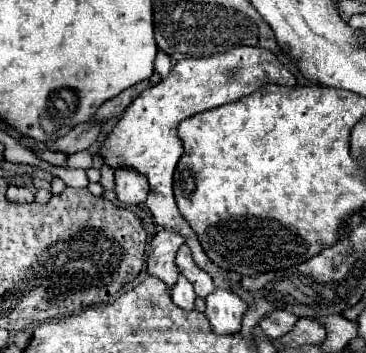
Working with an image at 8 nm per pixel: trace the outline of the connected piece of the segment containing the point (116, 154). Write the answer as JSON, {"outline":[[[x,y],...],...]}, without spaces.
{"outline":[[[241,45],[221,55],[181,59],[173,65],[165,81],[153,87],[147,87],[125,109],[121,121],[117,123],[117,127],[113,129],[113,133],[101,147],[101,155],[111,167],[127,165],[127,167],[133,167],[135,171],[141,171],[147,177],[149,187],[151,187],[147,195],[147,207],[151,209],[155,223],[187,235],[187,245],[193,251],[195,263],[213,277],[217,287],[231,289],[229,283],[223,279],[221,269],[213,265],[209,257],[205,255],[205,251],[201,249],[193,229],[185,223],[185,219],[181,219],[181,213],[173,199],[173,171],[179,157],[183,155],[183,145],[181,145],[181,139],[177,137],[177,125],[183,119],[197,115],[205,109],[213,109],[217,105],[237,101],[239,97],[249,95],[263,85],[285,85],[285,87],[295,85],[295,75],[277,59],[275,53],[263,47]]]}

